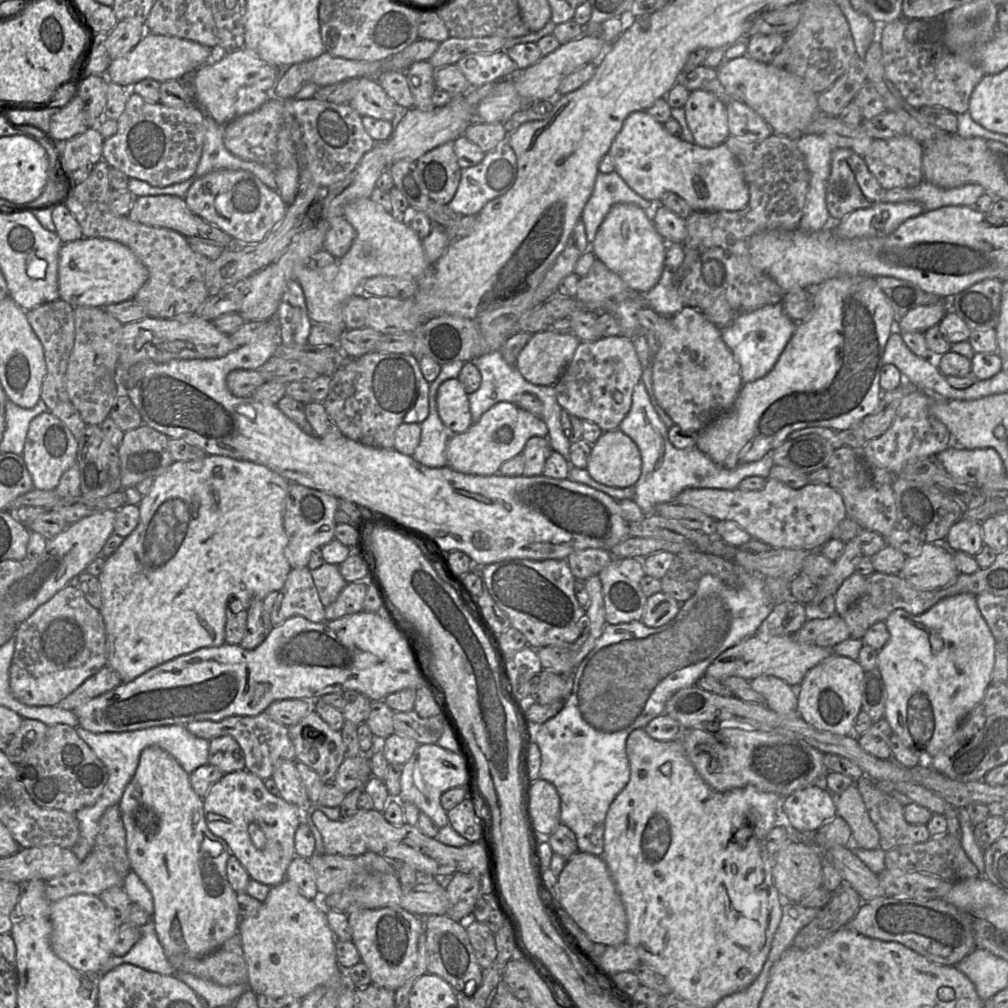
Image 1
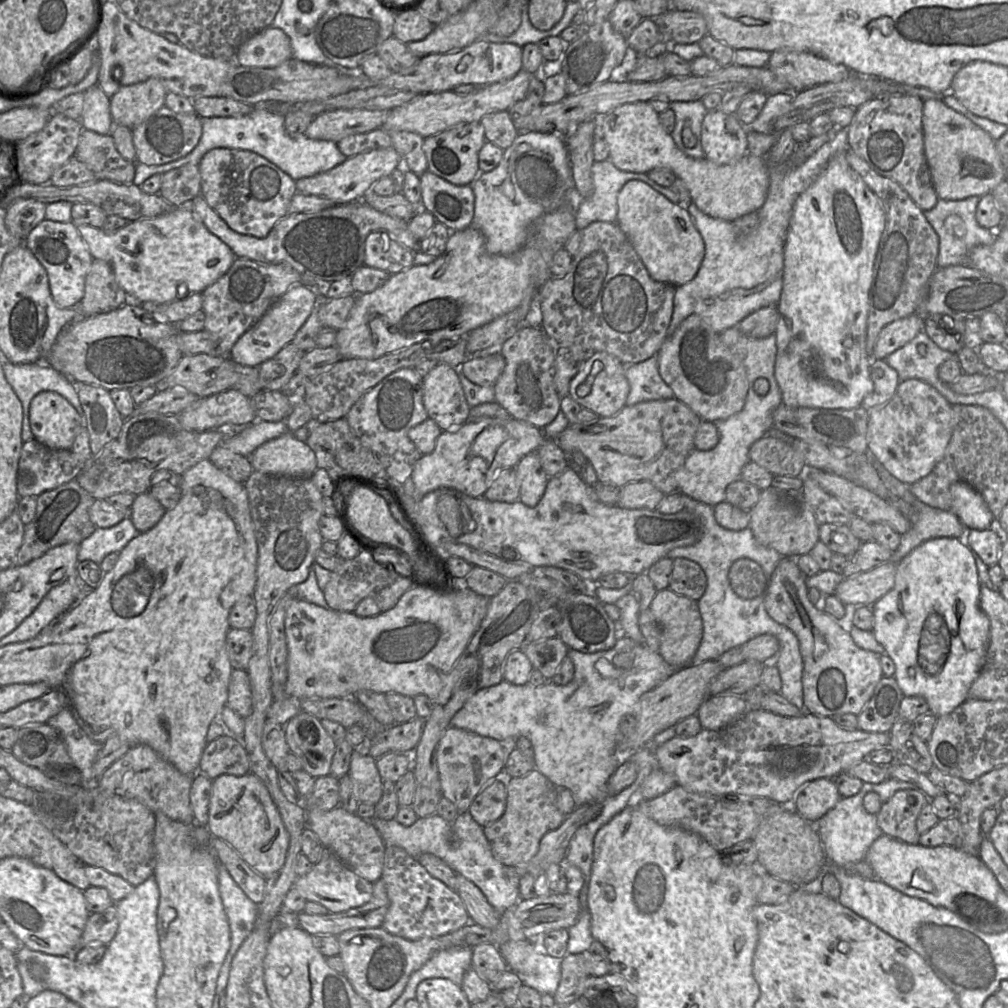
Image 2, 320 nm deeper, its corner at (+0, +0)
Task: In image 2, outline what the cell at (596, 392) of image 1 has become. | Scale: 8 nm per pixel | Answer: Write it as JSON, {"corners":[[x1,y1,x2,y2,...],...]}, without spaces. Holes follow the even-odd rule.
{"corners":[[595,352,571,380,568,395,582,408,591,410,600,418,604,418,614,416,626,406,629,392,626,365,607,352]]}

